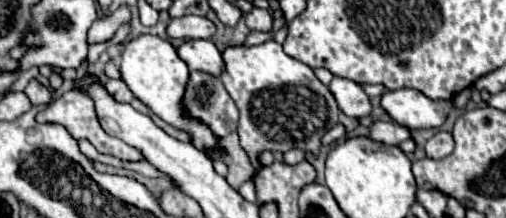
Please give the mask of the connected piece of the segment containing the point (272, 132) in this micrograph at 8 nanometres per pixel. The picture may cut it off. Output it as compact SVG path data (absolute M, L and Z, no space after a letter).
M275 41L255 47L227 47L223 61L225 71L221 81L239 109L237 135L255 167L255 175L263 167L259 161L263 151L285 153L295 147L317 157L323 133L337 125L339 107L329 87L315 77L313 69L289 57Z

